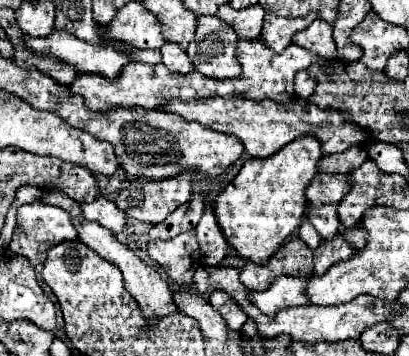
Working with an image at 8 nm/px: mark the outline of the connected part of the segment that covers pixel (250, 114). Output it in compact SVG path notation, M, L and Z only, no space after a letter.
M217 96L217 98L207 98L203 102L173 100L165 104L163 110L177 112L185 120L195 120L217 132L237 136L253 158L267 158L303 134L317 136L321 142L323 154L337 154L351 146L365 148L371 144L371 134L367 130L357 130L357 124L347 122L339 110L323 110L301 98L291 98L285 104L277 104L273 100L255 102L255 100L237 98L237 96L227 96L227 98Z

